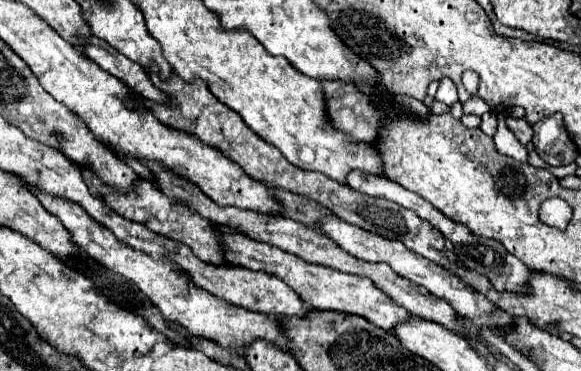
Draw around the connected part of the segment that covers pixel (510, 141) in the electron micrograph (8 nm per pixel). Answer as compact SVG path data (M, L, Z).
M504 114L498 116L498 130L494 134L494 144L496 144L496 150L504 156L510 156L514 160L520 160L520 162L526 162L528 160L528 152L526 148L518 142L514 134L506 128L506 118Z

